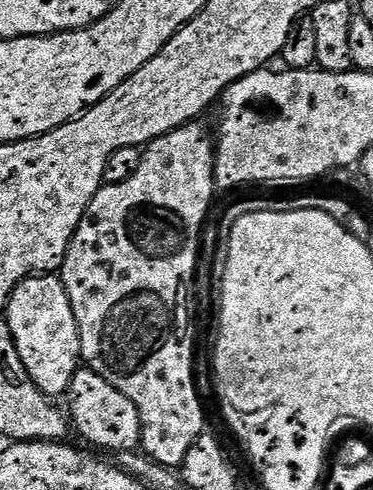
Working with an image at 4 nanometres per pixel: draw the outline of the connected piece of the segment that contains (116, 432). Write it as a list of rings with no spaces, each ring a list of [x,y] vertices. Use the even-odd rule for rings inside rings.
[[[81,369],[73,377],[69,400],[71,399],[71,411],[69,419],[73,424],[73,431],[80,435],[92,448],[103,451],[115,451],[122,453],[125,451],[138,452],[143,442],[141,433],[141,417],[137,413],[137,405],[125,397],[105,377],[101,377],[90,369]],[[95,446],[95,447],[94,447]],[[103,450],[103,451],[102,451]]]

